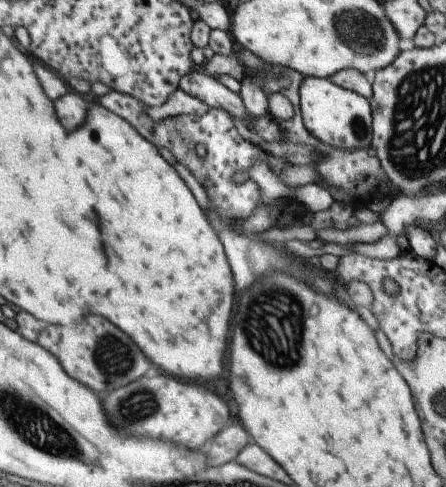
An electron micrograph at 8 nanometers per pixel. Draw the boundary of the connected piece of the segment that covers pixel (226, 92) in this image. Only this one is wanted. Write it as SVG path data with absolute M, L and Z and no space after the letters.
M193 68L191 73L181 77L179 88L191 97L201 99L209 108L225 109L243 123L249 116L239 93L231 91L215 78L204 74L201 68Z

